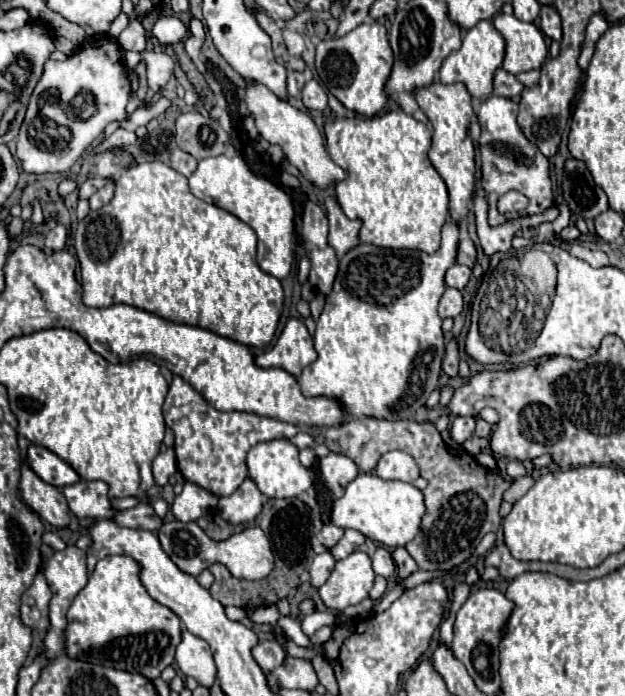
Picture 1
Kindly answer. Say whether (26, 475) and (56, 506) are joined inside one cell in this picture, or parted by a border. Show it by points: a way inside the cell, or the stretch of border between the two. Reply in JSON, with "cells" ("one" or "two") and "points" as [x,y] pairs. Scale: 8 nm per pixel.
{"cells":"one","points":[[32,500],[49,503]]}

